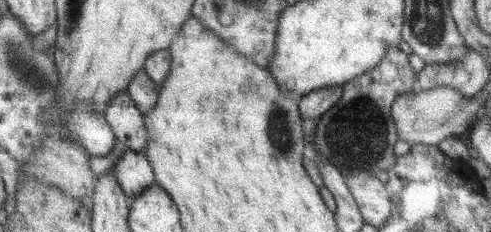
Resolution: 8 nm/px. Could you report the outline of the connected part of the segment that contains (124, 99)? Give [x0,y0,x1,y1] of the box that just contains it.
[103,91,148,151]

